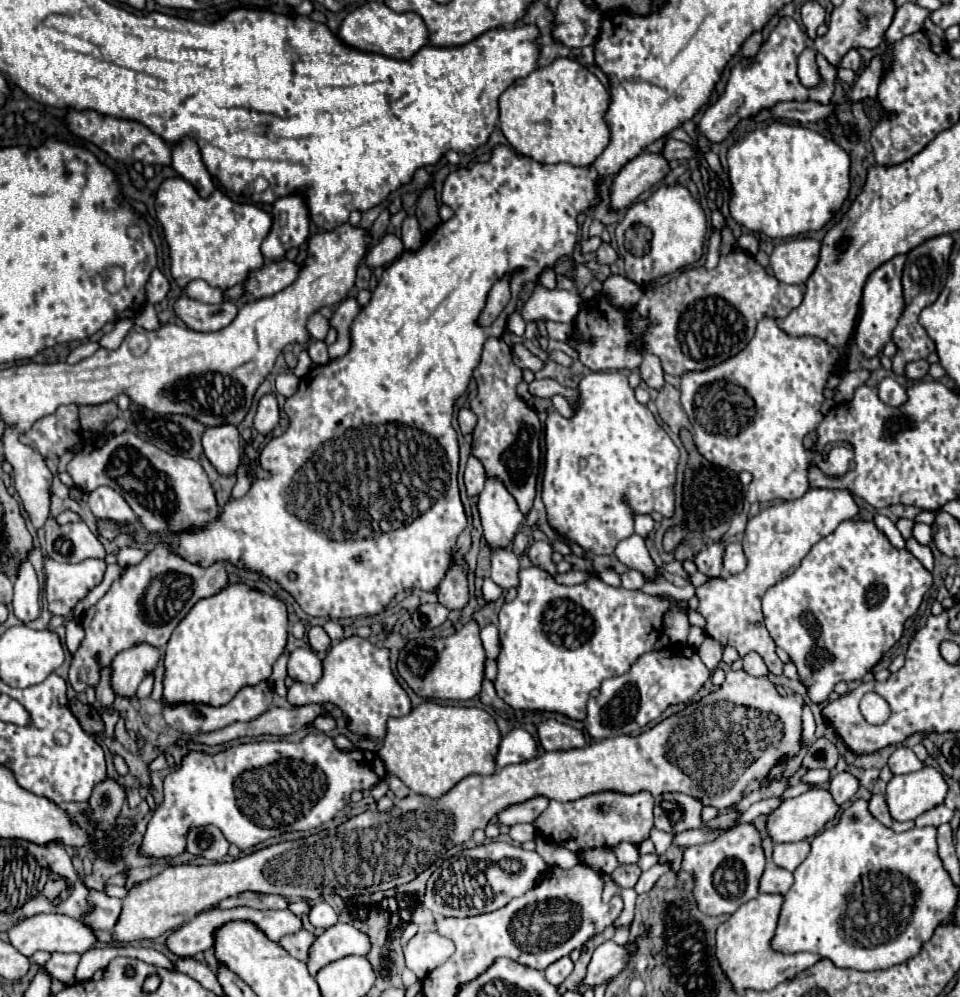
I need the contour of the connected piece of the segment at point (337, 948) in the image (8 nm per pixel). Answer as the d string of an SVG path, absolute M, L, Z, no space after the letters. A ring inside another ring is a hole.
M337 923L325 929L313 941L307 957L307 969L311 975L317 975L317 971L327 963L347 955L365 955L367 949L369 949L369 941L365 933L359 933L353 925Z

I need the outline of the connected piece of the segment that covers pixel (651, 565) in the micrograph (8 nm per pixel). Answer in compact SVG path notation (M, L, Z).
M633 533L631 537L623 539L617 549L615 549L615 557L627 565L629 569L635 569L639 573L643 573L645 581L653 581L659 575L659 567L655 565L655 561L651 559L647 547L645 547L645 539L637 533Z

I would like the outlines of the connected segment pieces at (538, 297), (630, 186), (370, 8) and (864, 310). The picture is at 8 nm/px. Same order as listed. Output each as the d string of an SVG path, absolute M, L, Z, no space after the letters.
M537 285L533 295L523 307L523 319L573 323L579 313L579 307L581 307L581 297L575 291L563 291L563 289L549 291Z
M641 153L629 161L615 177L611 191L611 207L625 209L637 197L659 183L669 173L669 161L661 153Z
M367 1L359 9L355 9L353 13L347 15L347 19L343 21L343 25L339 29L339 37L343 37L343 41L347 41L347 45L355 45L355 49L381 53L391 59L407 61L421 47L425 47L429 43L429 29L427 29L425 21L413 11L397 13L397 11L389 9L385 3Z
M897 255L891 261L883 263L881 267L877 267L863 289L863 301L861 301L861 317L855 328L854 342L857 347L867 355L873 357L877 355L883 345L887 341L891 341L891 331L897 325L897 319L903 313L903 287L901 287L901 273L903 273L903 265L905 265L905 255Z

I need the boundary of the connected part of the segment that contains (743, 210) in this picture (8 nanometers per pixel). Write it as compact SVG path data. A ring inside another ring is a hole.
M779 121L767 125L767 129L755 129L743 141L735 143L727 153L727 165L733 187L733 197L729 199L731 217L749 231L765 233L771 239L785 239L823 229L833 219L835 211L843 207L851 189L851 159L841 145L825 139L817 131Z

